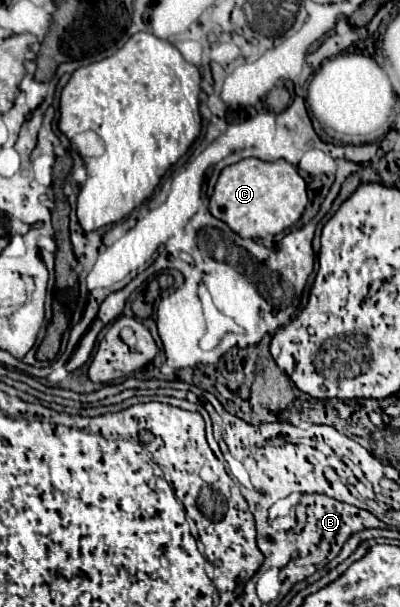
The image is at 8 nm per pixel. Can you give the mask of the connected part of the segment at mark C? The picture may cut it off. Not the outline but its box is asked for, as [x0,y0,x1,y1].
[210,157,306,239]

